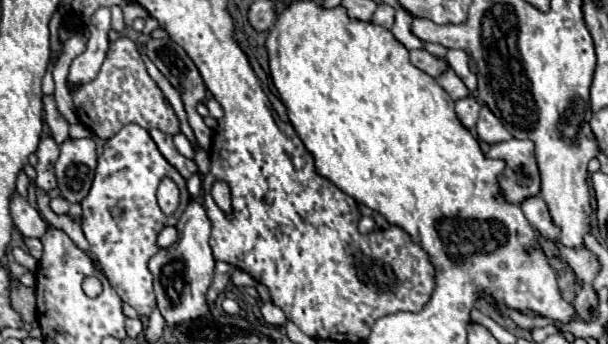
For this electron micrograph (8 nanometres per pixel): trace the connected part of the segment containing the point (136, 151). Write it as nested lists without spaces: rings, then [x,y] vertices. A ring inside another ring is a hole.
[[[125,125],[117,135],[107,139],[105,151],[99,157],[97,171],[89,195],[81,201],[81,229],[89,241],[91,253],[95,255],[103,275],[109,279],[111,287],[123,299],[123,303],[137,309],[139,315],[149,317],[155,309],[153,277],[147,267],[149,259],[159,251],[157,235],[163,225],[175,225],[181,217],[181,209],[189,203],[187,183],[175,173],[173,165],[167,165],[155,149],[149,133],[139,125]],[[163,177],[171,177],[181,191],[181,205],[175,215],[167,217],[157,205],[157,185]]]

